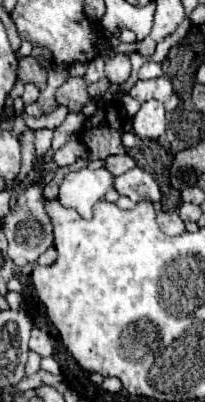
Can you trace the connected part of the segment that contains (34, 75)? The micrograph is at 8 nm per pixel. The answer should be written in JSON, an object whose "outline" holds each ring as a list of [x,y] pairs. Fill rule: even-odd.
{"outline":[[[28,56],[18,62],[18,78],[22,82],[32,82],[38,90],[44,90],[46,86],[46,68],[36,62],[36,58]]]}

